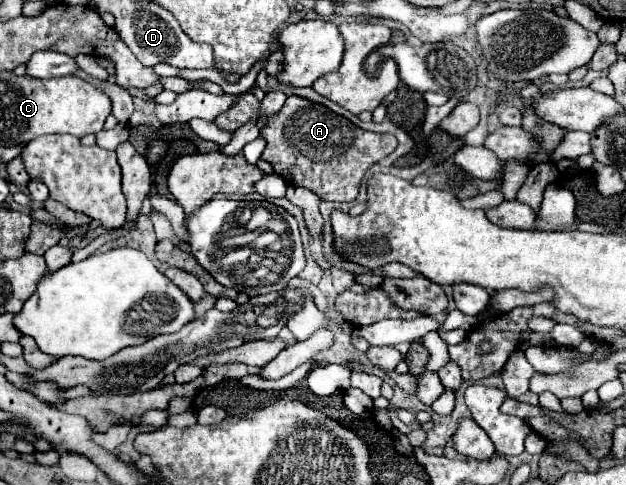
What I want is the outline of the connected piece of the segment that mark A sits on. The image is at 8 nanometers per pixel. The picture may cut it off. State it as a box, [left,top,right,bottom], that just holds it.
[261,95,395,201]

